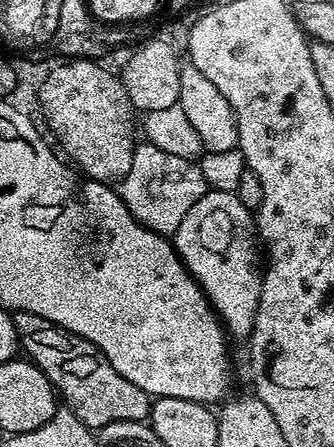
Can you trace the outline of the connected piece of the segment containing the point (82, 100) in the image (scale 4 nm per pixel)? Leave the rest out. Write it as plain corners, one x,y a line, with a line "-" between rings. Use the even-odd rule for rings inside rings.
74,60
66,70
58,72
57,78
49,81
44,105
53,125
53,134
58,134
61,142
66,145
67,155
84,168
90,180
100,180
109,185
123,181
125,174
129,174
129,166
133,166
137,143
137,112
131,106
131,99
122,79
110,67
93,60

